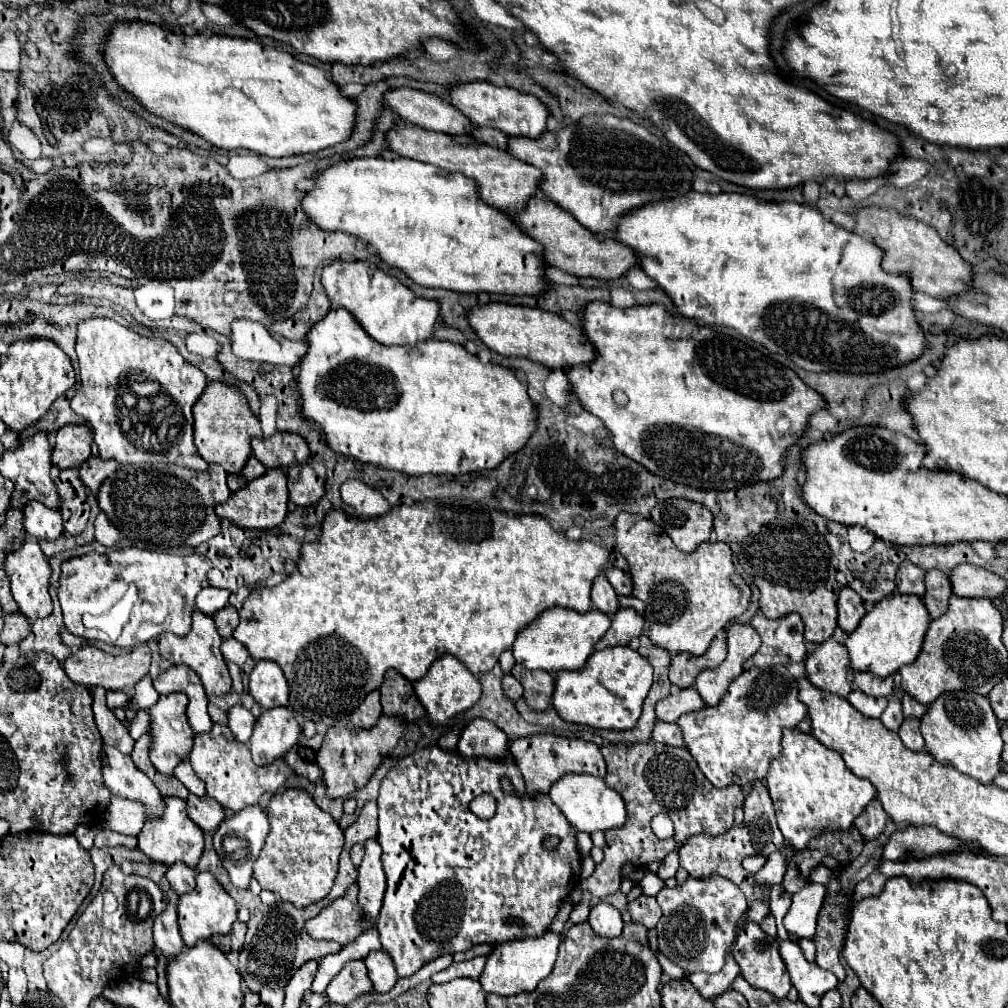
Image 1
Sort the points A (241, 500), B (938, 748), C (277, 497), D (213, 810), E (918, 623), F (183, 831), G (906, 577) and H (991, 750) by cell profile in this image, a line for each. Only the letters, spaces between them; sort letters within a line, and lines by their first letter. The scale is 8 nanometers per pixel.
A C
B H
D
E
F
G

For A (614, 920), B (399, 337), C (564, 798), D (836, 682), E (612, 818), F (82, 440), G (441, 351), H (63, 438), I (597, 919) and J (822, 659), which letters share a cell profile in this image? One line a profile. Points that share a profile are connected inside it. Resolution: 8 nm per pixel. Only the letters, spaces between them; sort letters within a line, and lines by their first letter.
A I
B
C E
D J
F H
G

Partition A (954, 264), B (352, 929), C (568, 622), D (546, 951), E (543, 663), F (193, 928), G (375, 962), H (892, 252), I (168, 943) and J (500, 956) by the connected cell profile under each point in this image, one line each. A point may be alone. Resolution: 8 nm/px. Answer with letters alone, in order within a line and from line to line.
A H
B
C E
D J
F
G
I

